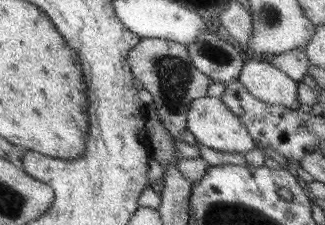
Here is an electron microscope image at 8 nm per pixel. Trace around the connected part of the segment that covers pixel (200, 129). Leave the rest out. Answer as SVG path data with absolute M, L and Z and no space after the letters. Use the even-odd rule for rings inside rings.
M204 96L202 98L193 99L188 106L186 113L187 130L194 134L198 143L224 153L248 153L257 147L252 136L248 134L246 126L242 124L242 120L230 111L230 108L224 104L222 98L213 98L212 96Z

